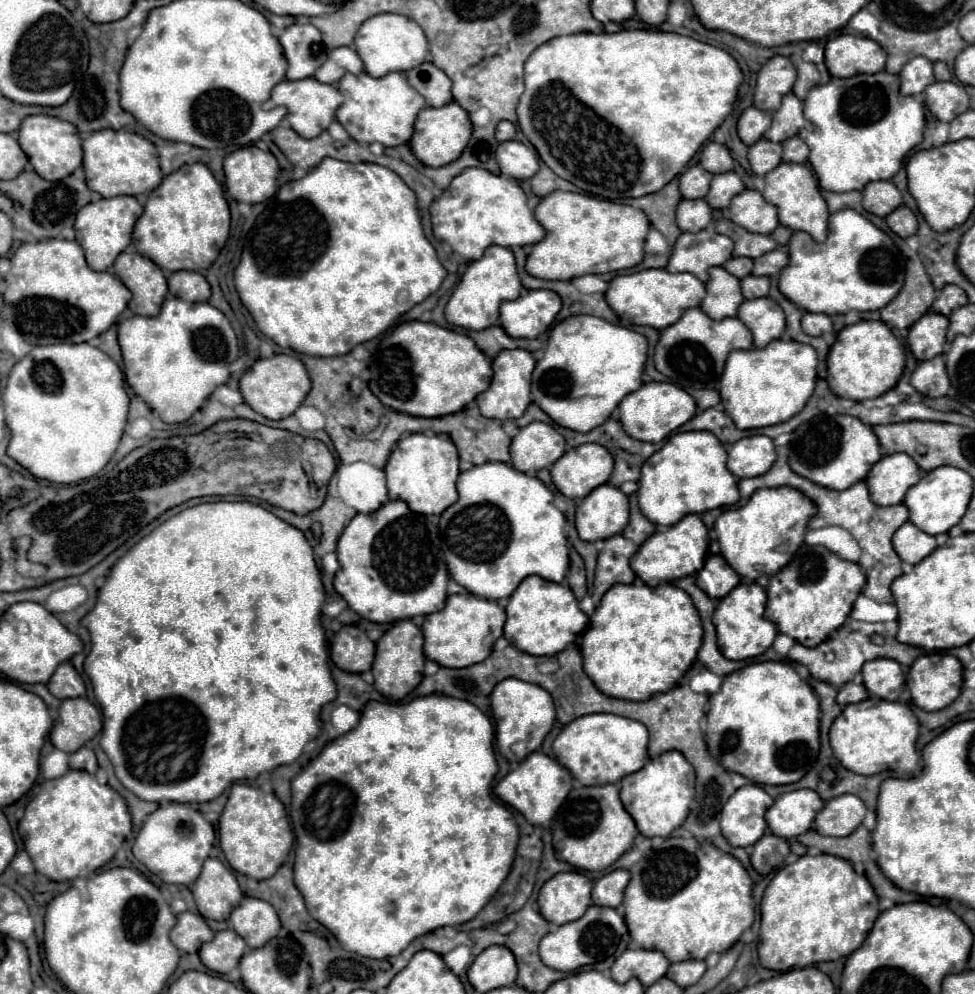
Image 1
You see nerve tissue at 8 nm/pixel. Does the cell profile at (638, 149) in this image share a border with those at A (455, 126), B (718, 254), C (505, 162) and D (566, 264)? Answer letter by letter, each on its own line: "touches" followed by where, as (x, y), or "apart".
A: apart
B: apart
C: touches (536, 152)
D: touches (598, 196)

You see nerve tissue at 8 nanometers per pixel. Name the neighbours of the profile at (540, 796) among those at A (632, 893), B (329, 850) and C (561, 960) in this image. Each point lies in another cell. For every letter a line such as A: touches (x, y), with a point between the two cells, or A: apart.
A: apart
B: touches (500, 801)
C: apart

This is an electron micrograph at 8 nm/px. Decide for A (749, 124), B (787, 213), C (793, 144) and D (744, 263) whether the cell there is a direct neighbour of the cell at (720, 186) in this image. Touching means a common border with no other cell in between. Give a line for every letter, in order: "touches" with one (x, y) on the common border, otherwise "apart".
A: apart
B: apart
C: apart
D: apart

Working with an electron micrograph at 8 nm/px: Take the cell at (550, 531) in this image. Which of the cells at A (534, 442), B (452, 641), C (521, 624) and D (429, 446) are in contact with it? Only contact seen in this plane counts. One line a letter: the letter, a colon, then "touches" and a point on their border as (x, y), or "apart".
A: touches (520, 471)
B: touches (481, 597)
C: touches (536, 575)
D: touches (457, 495)

